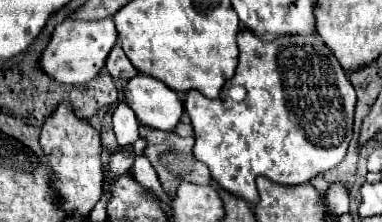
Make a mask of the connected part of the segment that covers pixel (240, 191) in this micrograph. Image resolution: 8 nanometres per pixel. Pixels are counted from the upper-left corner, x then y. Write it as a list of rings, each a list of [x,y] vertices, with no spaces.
[[[243,28],[237,34],[237,46],[239,66],[233,78],[224,85],[219,98],[207,98],[197,90],[189,90],[183,106],[195,130],[195,158],[207,164],[213,180],[223,190],[241,196],[247,202],[257,202],[257,176],[293,186],[309,182],[313,176],[335,168],[343,160],[353,138],[355,90],[333,52],[315,34],[265,42]]]

